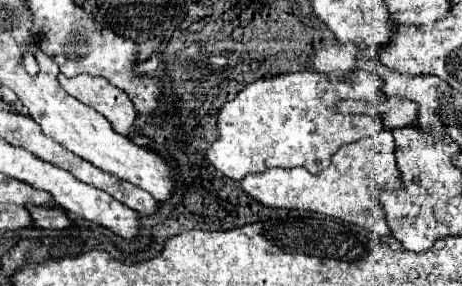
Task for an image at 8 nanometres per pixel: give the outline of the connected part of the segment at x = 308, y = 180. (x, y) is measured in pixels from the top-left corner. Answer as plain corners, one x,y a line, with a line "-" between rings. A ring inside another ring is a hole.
383,130
371,138
339,148
329,168
321,170
319,174
311,174
305,168
275,168
263,176
247,176
239,184
243,192
247,192
251,198
259,200
265,206
309,210
351,222
379,236
391,236
391,228
385,220
385,210
379,202
379,194
383,190
399,190
403,182
397,170
393,136
389,130

